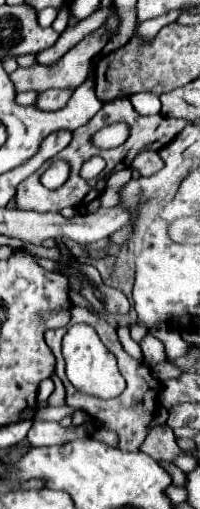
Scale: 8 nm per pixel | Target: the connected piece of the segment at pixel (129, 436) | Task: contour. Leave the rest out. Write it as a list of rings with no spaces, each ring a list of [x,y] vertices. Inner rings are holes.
[[[71,306],[69,312],[71,312],[71,322],[69,322],[67,328],[47,330],[47,332],[45,332],[45,342],[47,342],[47,346],[51,348],[51,352],[55,354],[55,360],[57,360],[57,364],[55,364],[55,374],[63,380],[63,384],[65,384],[65,388],[67,388],[65,404],[67,404],[67,406],[73,406],[73,408],[85,410],[93,420],[107,422],[107,428],[119,434],[119,448],[121,448],[121,450],[127,450],[127,452],[135,452],[135,450],[139,450],[141,442],[145,440],[145,436],[147,436],[147,432],[149,432],[147,426],[149,426],[149,422],[153,420],[153,414],[155,414],[155,410],[157,410],[157,406],[159,406],[159,382],[151,376],[151,370],[149,370],[143,362],[137,362],[135,358],[131,358],[131,356],[123,350],[123,346],[119,344],[119,338],[117,338],[117,330],[115,330],[113,326],[109,326],[103,318],[95,316],[91,310],[81,308],[81,306]],[[79,322],[91,324],[91,326],[97,330],[101,342],[111,350],[111,354],[115,354],[117,364],[119,364],[119,372],[121,372],[121,376],[123,376],[125,382],[127,382],[127,388],[125,388],[119,396],[115,396],[115,398],[111,398],[111,400],[101,400],[101,398],[95,398],[95,396],[89,396],[89,394],[83,394],[83,392],[75,390],[75,386],[73,386],[73,384],[67,380],[67,376],[65,376],[63,354],[61,354],[61,340],[63,340],[65,332],[67,332],[71,326],[79,324]]]

